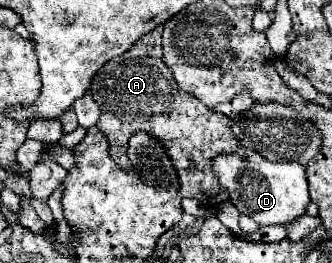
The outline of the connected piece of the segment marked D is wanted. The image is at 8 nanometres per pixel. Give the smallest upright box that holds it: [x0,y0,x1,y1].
[214,148,310,226]

